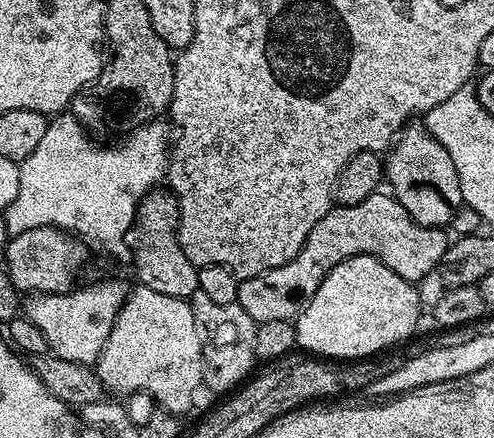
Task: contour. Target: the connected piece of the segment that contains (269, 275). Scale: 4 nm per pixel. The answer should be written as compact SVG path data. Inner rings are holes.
M379 190L373 196L364 198L364 202L359 204L347 204L331 208L328 214L324 214L324 218L320 218L320 222L316 222L316 226L312 226L312 234L308 234L308 238L302 243L302 249L300 254L296 254L296 258L292 258L287 264L276 270L264 270L264 274L245 277L239 283L242 285L238 288L236 303L244 310L248 310L248 318L252 318L257 325L264 322L276 322L277 320L293 321L298 313L304 311L306 303L312 298L312 294L316 294L320 282L324 282L324 278L329 272L337 264L353 256L371 256L379 260L384 266L388 266L388 270L400 274L400 278L419 282L418 280L424 279L429 272L433 273L442 263L448 247L446 234L443 229L429 228L423 224L418 224L410 217L408 210L404 210L404 206L400 206L398 199Z

